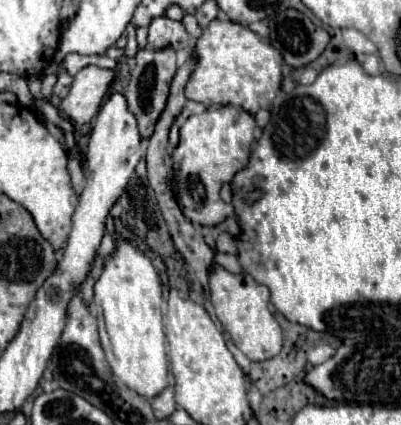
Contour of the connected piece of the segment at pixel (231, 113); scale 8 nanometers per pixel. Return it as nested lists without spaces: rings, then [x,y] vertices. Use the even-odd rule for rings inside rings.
[[[230,105],[208,107],[202,115],[192,115],[180,127],[180,143],[172,153],[172,159],[176,163],[174,189],[182,213],[192,223],[214,227],[228,217],[236,219],[234,205],[220,199],[220,189],[224,183],[230,183],[240,169],[248,167],[254,141],[252,127],[256,129],[256,121],[252,119],[252,115]]]

